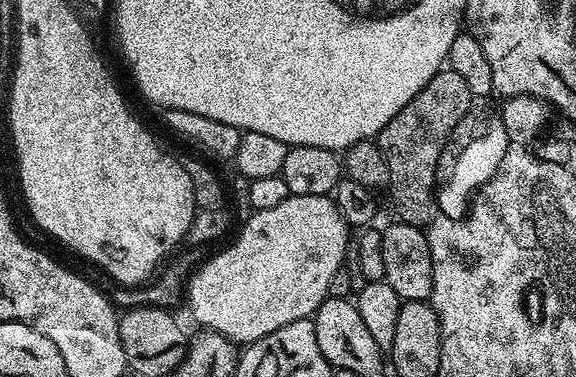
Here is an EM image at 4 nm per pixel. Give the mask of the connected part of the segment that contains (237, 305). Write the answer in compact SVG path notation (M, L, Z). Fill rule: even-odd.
M289 193L288 198L282 200L282 204L278 204L274 208L257 210L251 216L253 218L241 228L240 235L225 250L218 251L209 262L207 259L186 282L186 302L188 298L188 306L192 309L192 318L197 322L197 327L218 332L237 344L257 342L262 336L270 336L270 332L278 332L278 328L282 328L286 324L294 324L294 320L312 318L318 307L328 297L330 280L334 280L334 272L338 272L345 265L350 245L350 238L348 239L350 227L348 222L340 215L335 201L327 194L302 196Z

